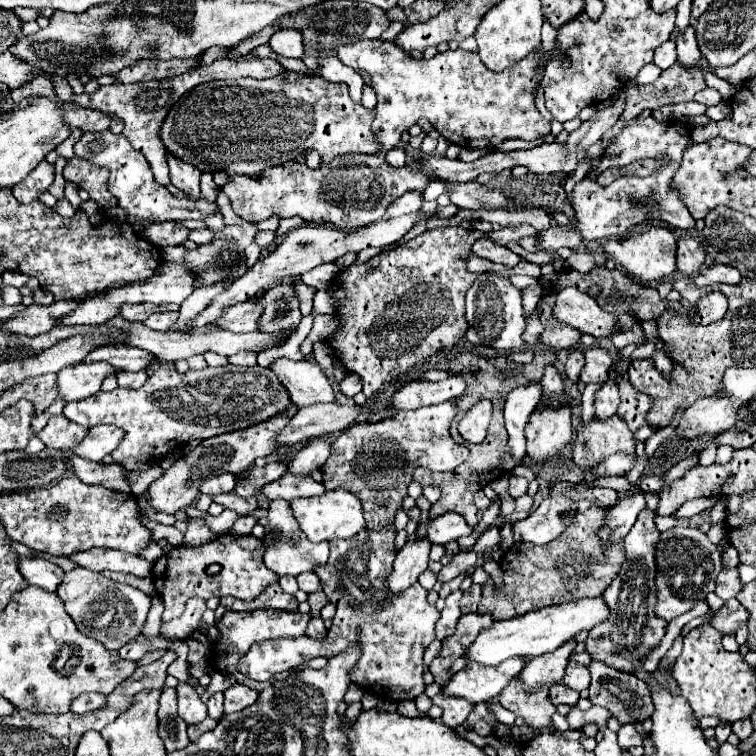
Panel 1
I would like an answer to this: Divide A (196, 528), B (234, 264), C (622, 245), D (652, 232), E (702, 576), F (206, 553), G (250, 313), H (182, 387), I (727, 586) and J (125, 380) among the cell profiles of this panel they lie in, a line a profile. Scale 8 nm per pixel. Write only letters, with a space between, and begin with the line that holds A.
A
B
C D
E
F
G
H
I
J

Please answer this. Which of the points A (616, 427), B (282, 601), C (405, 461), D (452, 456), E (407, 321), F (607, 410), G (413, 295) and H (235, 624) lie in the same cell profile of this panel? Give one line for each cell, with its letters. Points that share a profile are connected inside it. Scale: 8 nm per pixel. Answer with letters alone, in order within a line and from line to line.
A
B
C D
E G
F
H

